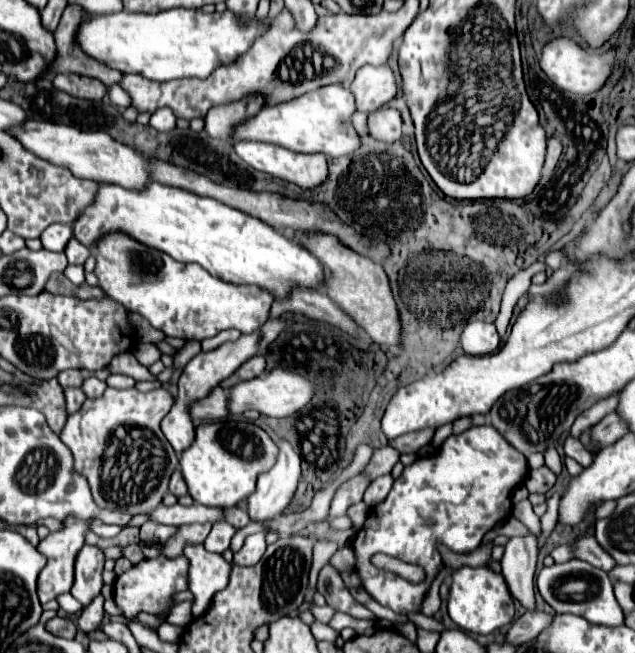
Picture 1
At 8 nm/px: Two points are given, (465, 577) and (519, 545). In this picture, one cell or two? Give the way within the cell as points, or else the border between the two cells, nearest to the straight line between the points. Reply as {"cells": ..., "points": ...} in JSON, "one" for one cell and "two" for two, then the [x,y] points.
{"cells":"two","points":[[502,573],[515,599]]}

